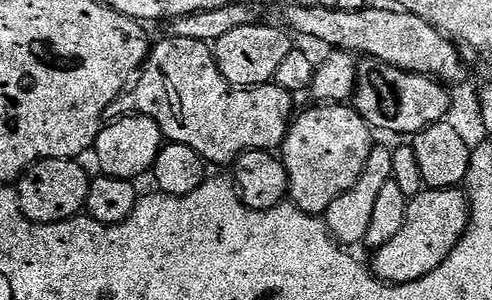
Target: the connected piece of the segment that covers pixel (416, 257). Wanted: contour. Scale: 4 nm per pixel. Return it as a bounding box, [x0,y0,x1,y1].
[371,187,468,284]

